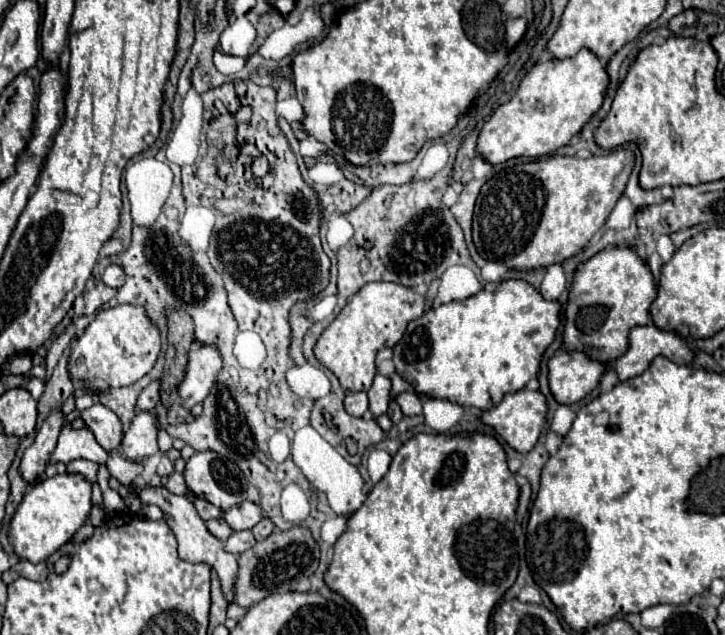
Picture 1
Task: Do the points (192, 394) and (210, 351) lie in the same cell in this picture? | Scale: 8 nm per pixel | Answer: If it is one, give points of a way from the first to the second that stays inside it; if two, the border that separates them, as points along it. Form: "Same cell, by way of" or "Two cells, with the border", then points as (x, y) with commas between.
Same cell, by way of (199, 392)

